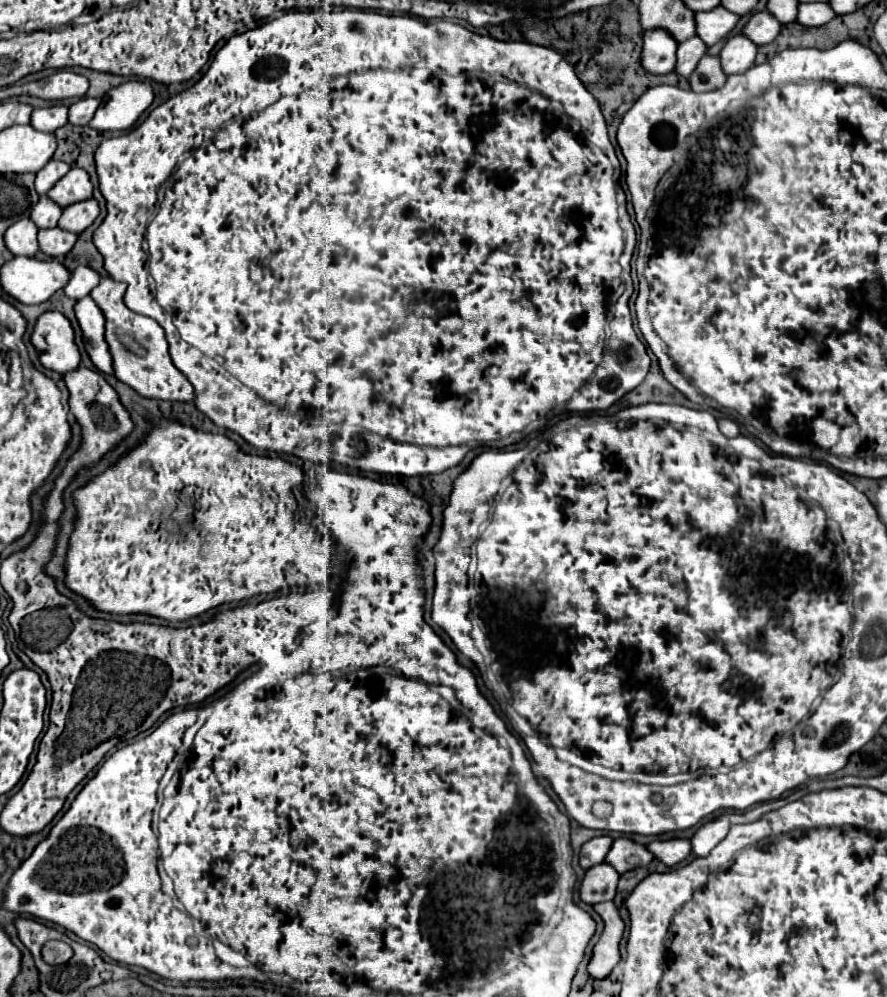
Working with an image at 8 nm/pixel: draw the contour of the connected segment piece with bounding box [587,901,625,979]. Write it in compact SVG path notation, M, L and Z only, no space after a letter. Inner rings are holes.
M613 901L597 903L595 911L603 917L605 927L593 949L593 959L589 961L587 971L593 979L605 979L613 971L613 967L621 961L619 943L625 933L625 921L621 919L619 909Z

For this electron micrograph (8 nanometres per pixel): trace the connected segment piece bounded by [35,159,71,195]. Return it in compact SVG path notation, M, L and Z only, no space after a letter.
M51 159L39 173L37 173L37 179L35 179L35 189L39 195L45 195L49 193L49 189L69 171L71 167L65 165L63 161L57 161L57 159Z

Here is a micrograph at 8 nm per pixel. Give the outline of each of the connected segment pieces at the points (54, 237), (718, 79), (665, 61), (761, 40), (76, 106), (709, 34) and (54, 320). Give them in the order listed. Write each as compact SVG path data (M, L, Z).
M59 227L39 231L39 247L49 257L67 255L75 243L77 243L77 235L71 231L65 231Z
M705 55L689 77L691 91L695 91L695 93L713 91L713 89L721 87L725 81L727 81L727 75L721 69L721 59L711 57L711 55Z
M651 29L643 35L643 53L641 53L641 65L645 71L653 75L665 75L675 69L675 51L677 41L665 33L665 29Z
M761 11L751 17L751 21L743 29L743 35L757 45L767 45L777 37L777 33L781 33L781 27L783 25L769 11Z
M83 97L83 99L75 101L71 105L69 123L73 123L73 125L87 125L93 119L95 111L99 109L99 105L101 105L101 101L93 99L93 97Z
M719 5L719 7L711 9L711 11L697 13L695 21L697 21L697 35L705 41L707 47L711 47L719 39L725 39L733 31L733 27L739 21L739 15L729 13L729 9Z
M59 311L43 313L37 319L31 343L39 353L41 365L51 371L65 375L81 365L81 353L75 345L75 329Z

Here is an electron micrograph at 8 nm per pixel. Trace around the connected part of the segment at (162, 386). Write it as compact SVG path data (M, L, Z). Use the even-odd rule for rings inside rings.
M111 277L101 279L101 283L91 291L91 297L95 303L101 307L107 325L105 325L105 339L109 343L111 355L113 355L113 369L115 377L123 381L125 385L133 387L139 395L149 397L149 399L163 399L163 401L181 401L181 403L195 403L195 389L189 383L189 379L179 373L179 369L171 363L171 357L167 353L167 341L161 325L145 315L133 313L125 303L123 303L123 293L127 285L121 281L115 281ZM121 335L131 335L135 343L139 343L147 353L143 357L135 355L133 351L127 349L125 343L121 343ZM163 377L163 381L161 381Z

